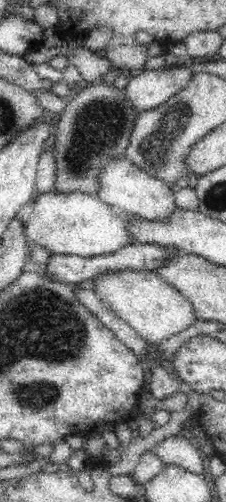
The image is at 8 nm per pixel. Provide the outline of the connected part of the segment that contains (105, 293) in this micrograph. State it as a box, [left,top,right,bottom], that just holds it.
[94,271,199,348]

